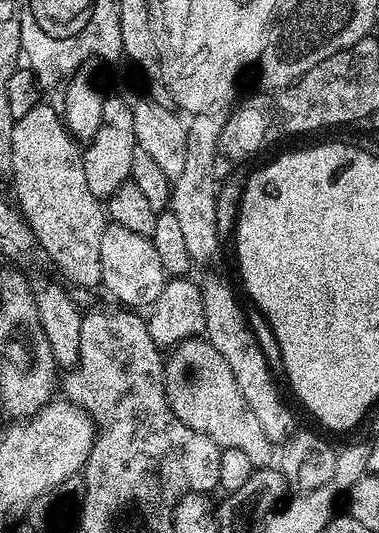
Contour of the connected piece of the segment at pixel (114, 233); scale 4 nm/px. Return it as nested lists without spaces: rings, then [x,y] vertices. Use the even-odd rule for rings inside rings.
[[[109,223],[102,234],[102,278],[101,285],[128,310],[147,309],[162,294],[166,277],[158,250],[154,250],[151,239],[126,230],[126,226]]]

